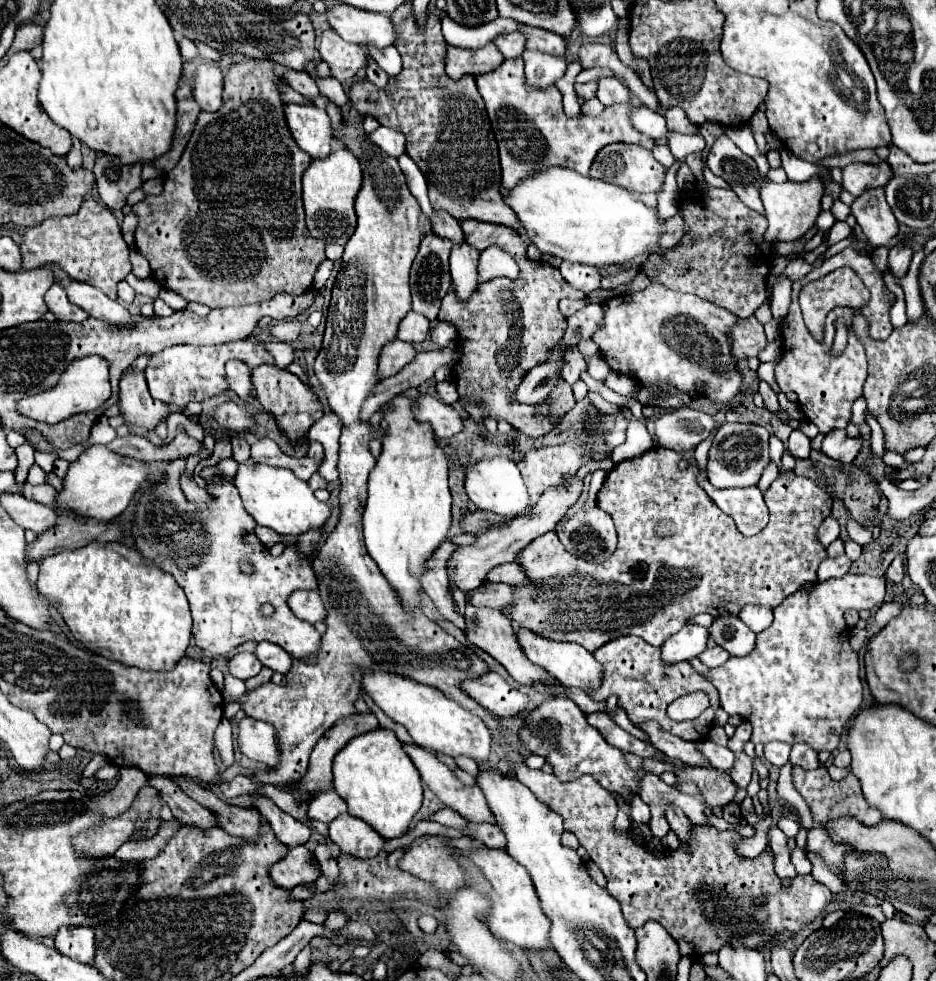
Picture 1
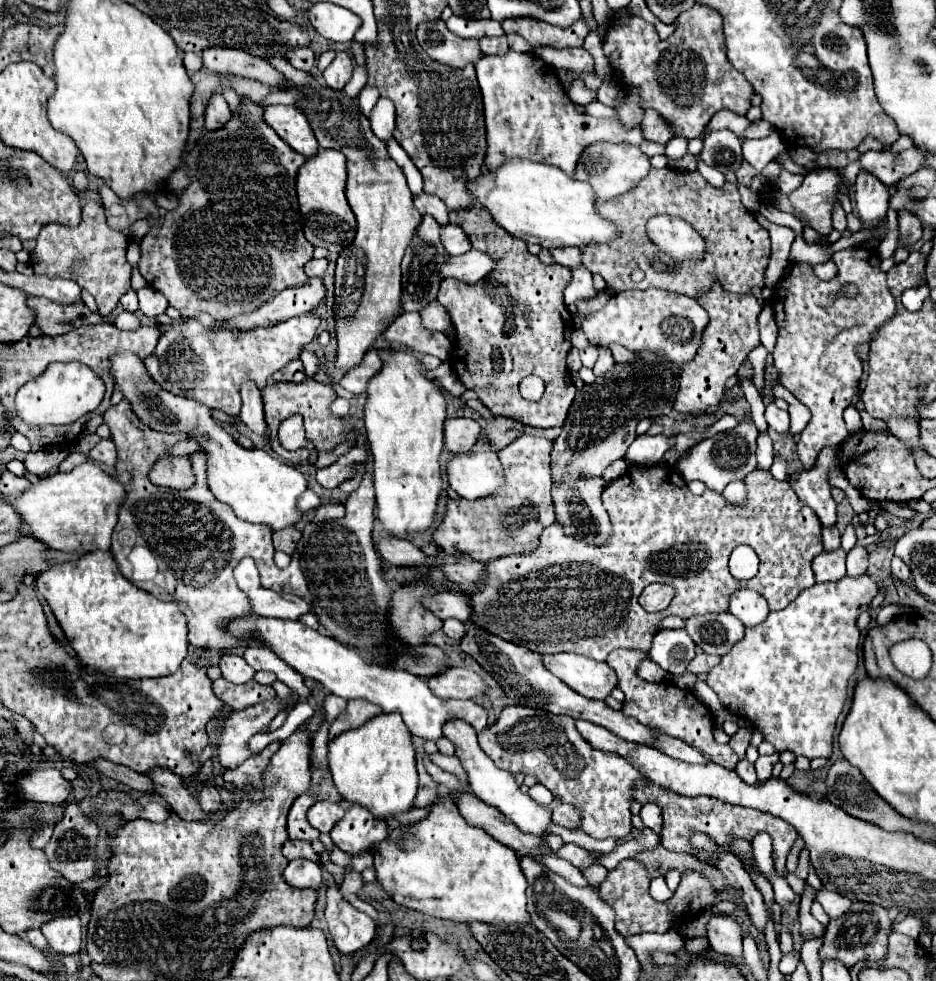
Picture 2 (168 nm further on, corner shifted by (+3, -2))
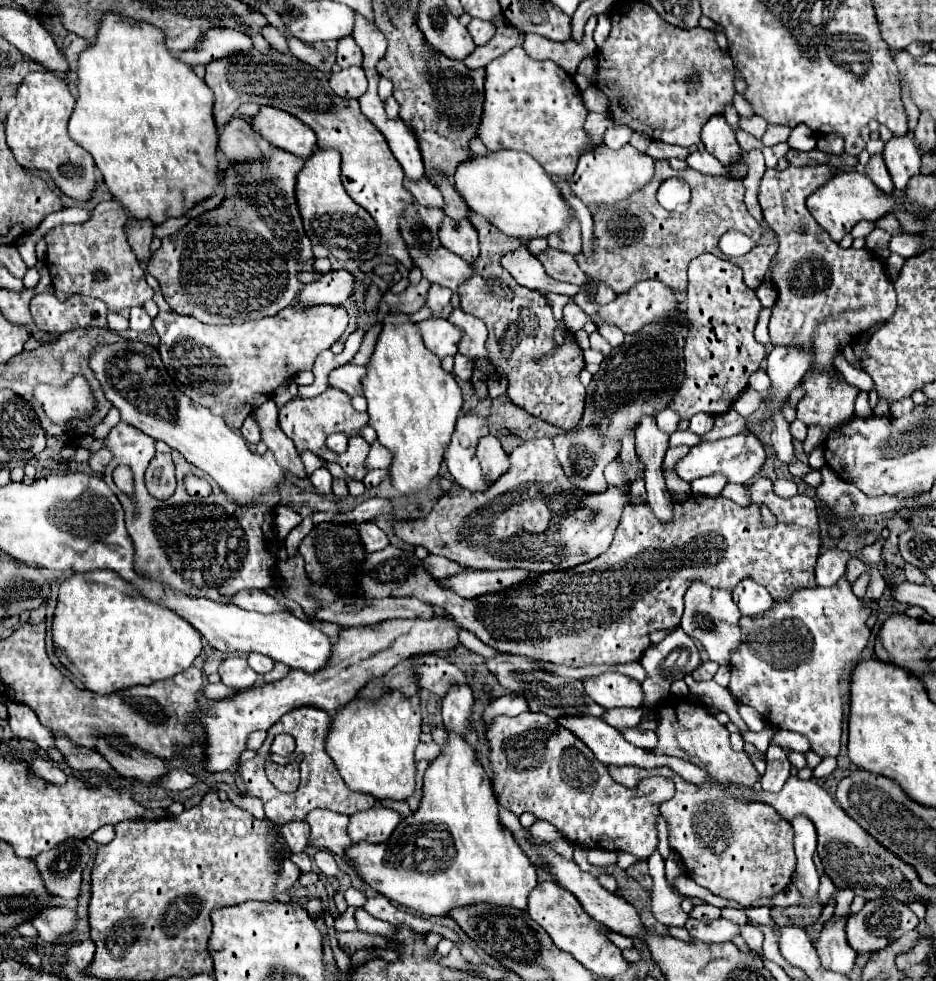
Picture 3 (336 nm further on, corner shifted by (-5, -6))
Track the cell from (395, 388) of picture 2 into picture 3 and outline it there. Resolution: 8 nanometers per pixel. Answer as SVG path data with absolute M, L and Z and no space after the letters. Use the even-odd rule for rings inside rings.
M400 314L384 320L384 328L366 370L362 386L368 400L368 424L376 430L380 444L392 452L392 488L402 496L428 490L432 480L438 478L444 450L462 410L460 386L450 372L442 370L440 360L424 346L420 332L408 316Z

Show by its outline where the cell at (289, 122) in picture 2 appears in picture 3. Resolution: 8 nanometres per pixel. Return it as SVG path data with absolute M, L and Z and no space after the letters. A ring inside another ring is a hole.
M262 106L252 118L252 126L272 146L280 146L304 160L310 158L316 148L316 134L312 134L312 128L304 126L304 122L284 110Z

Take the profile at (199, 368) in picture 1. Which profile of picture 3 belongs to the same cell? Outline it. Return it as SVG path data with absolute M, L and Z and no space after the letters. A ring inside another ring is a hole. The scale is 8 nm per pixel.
M288 306L276 316L244 322L240 326L208 326L196 318L172 312L160 312L154 320L154 328L160 336L158 352L178 390L182 390L190 400L210 408L212 414L222 416L230 428L240 428L256 406L266 402L282 382L298 372L312 370L316 356L342 336L346 324L348 314L340 306L314 306L312 310L296 310Z

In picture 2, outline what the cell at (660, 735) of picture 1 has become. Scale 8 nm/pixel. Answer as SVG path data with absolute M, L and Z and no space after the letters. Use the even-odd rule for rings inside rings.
M466 624L468 632L460 642L462 652L470 654L490 676L496 678L496 682L502 686L502 690L506 692L506 696L510 700L514 700L516 704L524 704L528 708L540 708L552 714L562 714L562 716L572 716L576 720L588 720L594 724L600 724L604 728L608 728L610 732L618 734L624 740L636 742L636 744L652 744L652 738L656 736L654 730L650 730L648 726L640 724L636 718L626 716L622 712L612 710L606 702L600 700L588 700L584 696L580 696L578 692L574 692L572 688L568 688L558 676L550 674L544 664L542 664L542 656L518 646L518 644L510 644L486 630L480 630L478 626Z

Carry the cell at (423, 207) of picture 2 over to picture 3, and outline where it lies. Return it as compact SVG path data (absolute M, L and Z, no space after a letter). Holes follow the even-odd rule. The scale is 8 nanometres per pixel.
M422 178L420 182L408 182L404 180L404 186L414 194L416 202L422 206L432 206L432 208L444 208L444 200L440 190L426 178Z

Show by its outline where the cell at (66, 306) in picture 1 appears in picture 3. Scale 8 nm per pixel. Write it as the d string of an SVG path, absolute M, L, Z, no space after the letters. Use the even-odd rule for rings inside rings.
M38 294L30 302L30 312L34 324L52 336L60 336L70 330L98 326L108 328L106 312L102 300L88 296L72 296L60 302L54 294Z

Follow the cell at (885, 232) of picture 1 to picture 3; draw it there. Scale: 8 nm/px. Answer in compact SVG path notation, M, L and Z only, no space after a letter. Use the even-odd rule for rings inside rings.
M876 154L870 158L870 162L866 164L866 176L876 184L878 190L882 190L884 194L892 194L894 192L894 184L892 178L888 178L888 170L884 170L884 160L882 154Z

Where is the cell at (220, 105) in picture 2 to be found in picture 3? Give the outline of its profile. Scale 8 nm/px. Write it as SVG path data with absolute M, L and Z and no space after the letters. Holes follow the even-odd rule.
M234 116L218 134L218 148L226 154L230 162L244 162L244 158L260 158L262 152L254 142L252 126Z

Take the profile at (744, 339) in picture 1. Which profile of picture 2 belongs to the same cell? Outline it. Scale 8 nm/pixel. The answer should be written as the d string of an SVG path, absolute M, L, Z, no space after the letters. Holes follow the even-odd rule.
M714 278L712 288L704 296L700 296L698 302L708 312L710 322L704 328L702 344L700 344L700 350L696 352L696 358L682 366L680 390L674 402L674 410L684 414L690 410L706 410L710 406L716 406L724 396L726 380L736 376L746 356L760 344L756 318L762 306L758 304L756 296L728 294L722 290L720 282Z

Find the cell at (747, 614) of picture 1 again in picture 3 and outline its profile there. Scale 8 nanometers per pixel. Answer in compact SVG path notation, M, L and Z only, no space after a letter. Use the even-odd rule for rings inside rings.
M746 578L746 582L740 582L740 586L736 586L736 590L732 592L732 598L734 598L740 614L750 616L750 618L756 618L756 616L768 612L774 604L768 590L756 582L750 582L748 578Z

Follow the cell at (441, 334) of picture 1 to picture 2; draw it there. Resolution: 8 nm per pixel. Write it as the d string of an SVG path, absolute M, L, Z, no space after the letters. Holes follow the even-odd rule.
M430 302L428 306L424 306L424 310L420 310L420 316L422 316L422 324L428 330L446 332L446 328L450 326L448 312L444 310L444 306L440 306L440 302Z

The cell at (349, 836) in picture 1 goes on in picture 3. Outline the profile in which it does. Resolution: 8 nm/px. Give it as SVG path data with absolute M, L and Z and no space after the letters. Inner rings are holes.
M372 806L350 816L348 836L352 842L386 842L400 822L400 814L386 806Z

